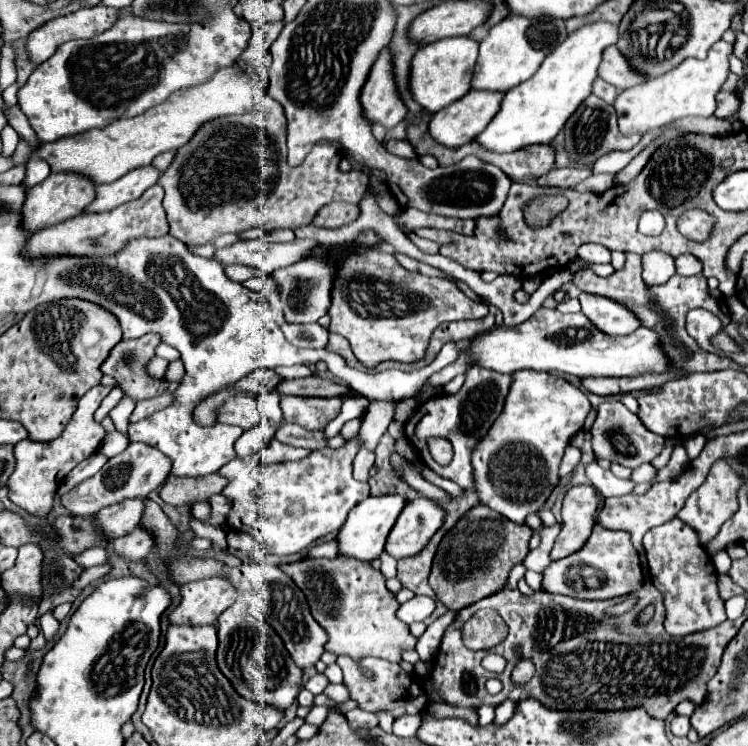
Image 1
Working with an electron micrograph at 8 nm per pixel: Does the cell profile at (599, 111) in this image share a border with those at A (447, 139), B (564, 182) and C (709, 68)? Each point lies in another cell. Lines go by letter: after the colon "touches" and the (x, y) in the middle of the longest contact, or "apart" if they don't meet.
A: apart
B: touches (581, 168)
C: touches (618, 127)

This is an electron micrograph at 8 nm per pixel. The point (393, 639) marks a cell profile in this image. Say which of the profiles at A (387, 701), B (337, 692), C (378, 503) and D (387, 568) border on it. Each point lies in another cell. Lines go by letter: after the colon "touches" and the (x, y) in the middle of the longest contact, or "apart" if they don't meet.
A: touches (366, 656)
B: apart
C: touches (353, 559)
D: touches (382, 574)

